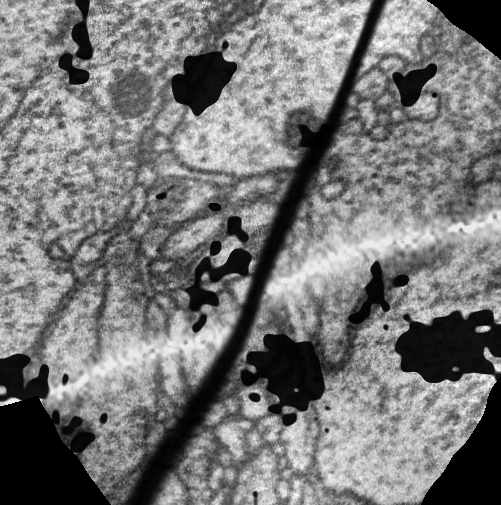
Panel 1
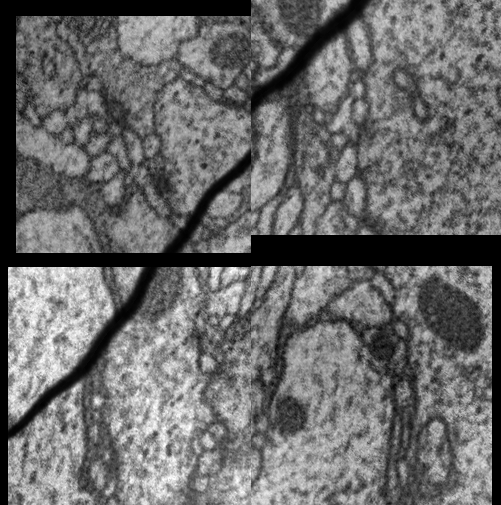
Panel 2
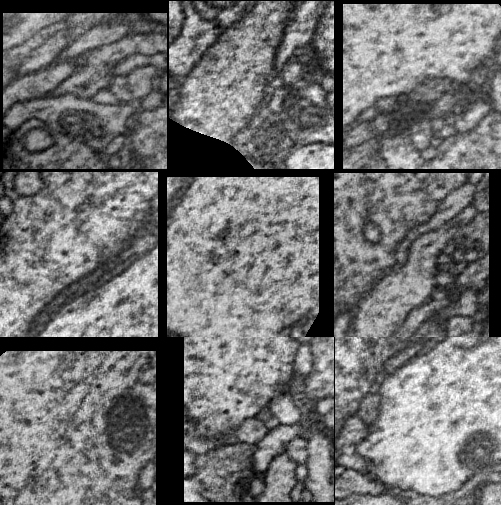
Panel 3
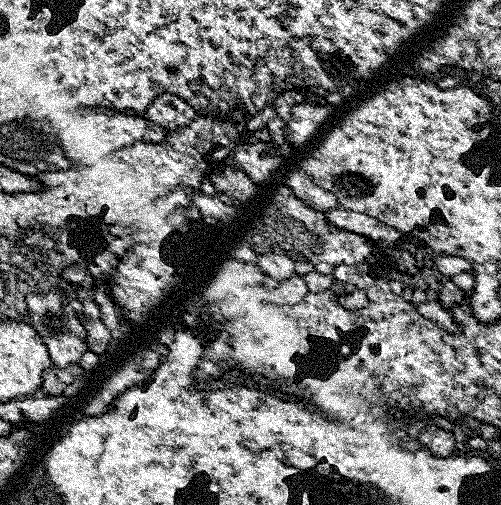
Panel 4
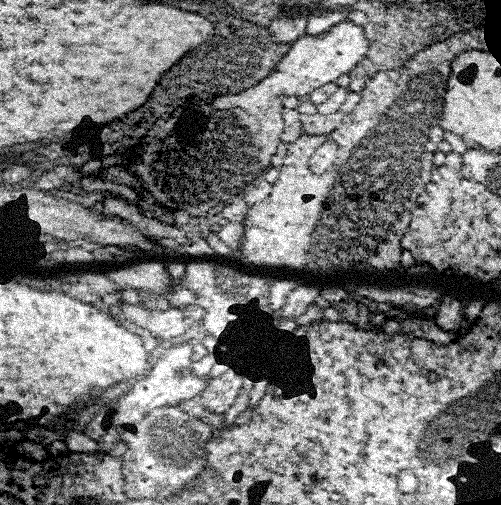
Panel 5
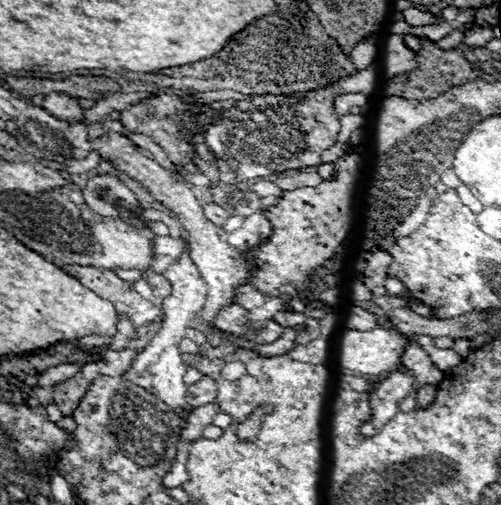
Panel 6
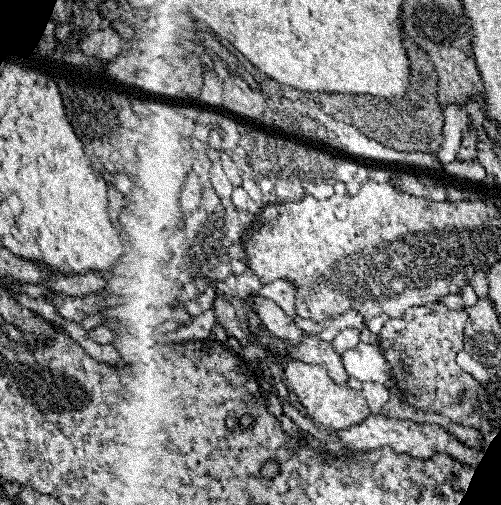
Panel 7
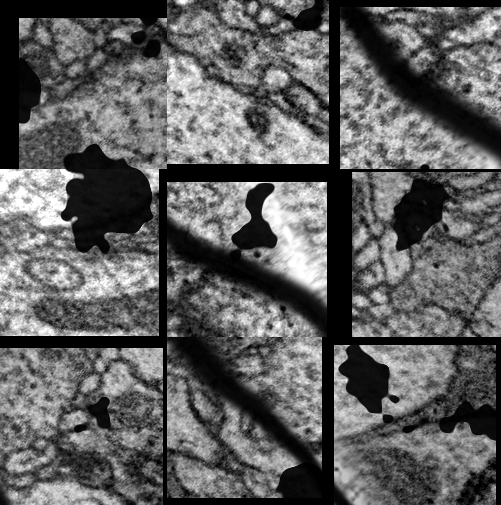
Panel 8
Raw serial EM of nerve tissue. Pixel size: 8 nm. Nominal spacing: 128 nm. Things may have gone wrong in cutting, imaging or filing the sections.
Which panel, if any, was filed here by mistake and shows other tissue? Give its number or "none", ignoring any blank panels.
none

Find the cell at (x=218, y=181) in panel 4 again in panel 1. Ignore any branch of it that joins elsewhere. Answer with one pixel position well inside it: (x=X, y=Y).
(x=188, y=237)

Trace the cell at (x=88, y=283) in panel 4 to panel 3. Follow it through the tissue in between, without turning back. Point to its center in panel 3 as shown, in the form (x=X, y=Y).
(x=292, y=72)

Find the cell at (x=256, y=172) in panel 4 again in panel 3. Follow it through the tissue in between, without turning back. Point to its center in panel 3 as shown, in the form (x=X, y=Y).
(x=12, y=24)

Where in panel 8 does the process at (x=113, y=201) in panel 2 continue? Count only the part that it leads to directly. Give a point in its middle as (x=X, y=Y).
(x=362, y=235)

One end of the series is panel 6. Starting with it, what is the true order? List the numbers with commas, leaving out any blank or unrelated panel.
6, 5, 7, 8, 2, 3, 1, 4

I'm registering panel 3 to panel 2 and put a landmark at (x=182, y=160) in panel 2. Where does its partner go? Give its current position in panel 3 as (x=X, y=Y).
(x=249, y=398)

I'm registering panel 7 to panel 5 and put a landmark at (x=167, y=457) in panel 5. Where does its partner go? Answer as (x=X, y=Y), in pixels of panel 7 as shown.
(x=36, y=336)

